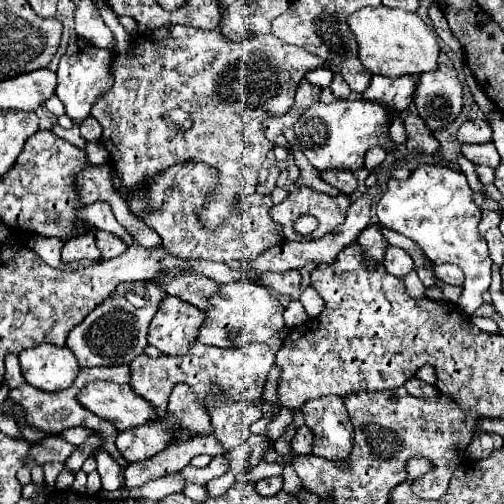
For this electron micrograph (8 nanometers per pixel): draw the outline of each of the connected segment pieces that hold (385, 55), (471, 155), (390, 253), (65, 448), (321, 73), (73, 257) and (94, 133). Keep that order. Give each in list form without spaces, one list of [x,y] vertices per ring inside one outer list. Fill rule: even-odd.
[[[386,6],[362,8],[348,18],[348,24],[358,40],[358,56],[372,74],[400,78],[438,70],[438,38],[416,12],[390,10]]]
[[[492,142],[488,144],[462,144],[462,156],[466,156],[470,162],[474,164],[482,164],[482,166],[492,166],[496,168],[498,162],[500,162],[500,156],[498,156],[498,150]]]
[[[390,246],[390,250],[386,250],[386,256],[384,256],[384,268],[388,274],[396,278],[406,278],[406,274],[414,270],[414,262],[404,250]]]
[[[60,436],[42,438],[42,442],[32,444],[28,456],[24,458],[24,466],[32,468],[34,464],[44,466],[46,462],[66,462],[66,458],[76,450],[76,446],[64,442]]]
[[[326,68],[310,70],[310,72],[304,76],[306,82],[310,82],[312,86],[320,86],[320,88],[328,88],[328,86],[330,86],[330,78],[332,78],[332,74],[330,74],[330,70],[326,70]]]
[[[88,232],[82,238],[72,238],[62,246],[62,262],[78,262],[78,260],[100,260],[98,248],[94,246],[94,234]]]
[[[88,116],[82,124],[80,124],[80,132],[82,132],[82,138],[86,140],[100,140],[102,136],[102,126],[98,124],[98,120],[94,116]]]

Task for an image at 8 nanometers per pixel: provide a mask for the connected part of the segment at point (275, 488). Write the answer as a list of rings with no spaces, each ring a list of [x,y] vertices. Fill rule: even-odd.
[[[272,476],[272,478],[262,478],[256,482],[256,492],[260,496],[276,496],[282,490],[282,476]]]

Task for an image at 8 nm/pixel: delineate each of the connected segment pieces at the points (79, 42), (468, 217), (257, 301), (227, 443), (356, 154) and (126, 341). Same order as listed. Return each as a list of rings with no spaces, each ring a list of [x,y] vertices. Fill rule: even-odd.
[[[72,36],[68,44],[68,52],[62,56],[58,64],[58,88],[56,96],[62,100],[66,114],[72,118],[72,124],[78,126],[88,114],[92,102],[96,102],[98,94],[104,94],[104,90],[110,90],[110,66],[106,62],[110,58],[110,50],[100,50],[88,44],[86,40]]]
[[[420,164],[408,180],[388,180],[386,192],[376,206],[376,216],[382,226],[414,240],[434,264],[456,264],[464,270],[466,282],[458,306],[466,316],[472,316],[482,304],[482,292],[490,286],[494,262],[486,238],[478,232],[482,212],[474,204],[466,176],[444,166]]]
[[[238,280],[220,284],[218,292],[208,298],[206,318],[198,330],[198,342],[216,348],[244,348],[252,342],[266,342],[286,328],[282,318],[282,302],[254,280]]]
[[[218,406],[218,410],[214,410],[214,414],[210,414],[210,416],[212,416],[210,418],[212,436],[222,444],[226,454],[230,454],[236,446],[244,444],[250,438],[250,424],[260,418],[256,406]]]
[[[358,98],[356,102],[334,102],[334,104],[314,104],[302,112],[302,116],[294,124],[296,138],[300,142],[300,150],[304,150],[310,164],[318,170],[358,170],[362,168],[366,150],[374,146],[382,146],[400,158],[400,152],[392,148],[392,140],[388,136],[390,126],[390,110],[384,106],[376,106],[374,102],[366,102]]]
[[[140,280],[140,282],[124,282],[114,290],[114,294],[98,306],[94,312],[90,312],[82,324],[78,324],[66,342],[66,346],[72,350],[72,354],[78,360],[80,368],[92,368],[92,366],[118,366],[118,364],[130,364],[138,354],[146,348],[146,332],[150,326],[150,320],[160,308],[160,302],[168,294],[164,288],[154,280]]]

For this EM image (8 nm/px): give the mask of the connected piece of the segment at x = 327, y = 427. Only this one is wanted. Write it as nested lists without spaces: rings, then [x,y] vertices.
[[[324,396],[324,398],[308,400],[302,406],[302,414],[304,414],[304,424],[314,434],[312,454],[334,460],[334,462],[338,462],[338,466],[342,466],[342,462],[346,460],[346,454],[350,454],[350,450],[352,450],[352,422],[348,418],[342,398],[340,396]]]

